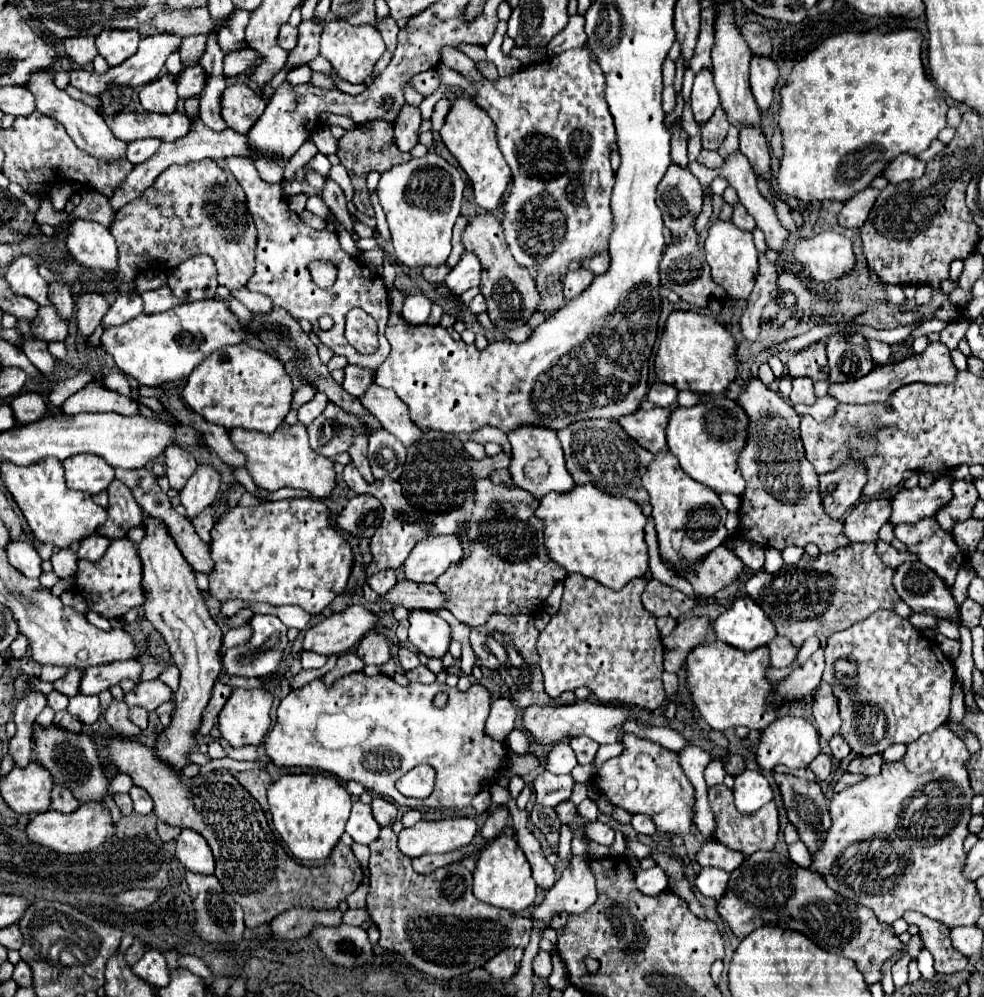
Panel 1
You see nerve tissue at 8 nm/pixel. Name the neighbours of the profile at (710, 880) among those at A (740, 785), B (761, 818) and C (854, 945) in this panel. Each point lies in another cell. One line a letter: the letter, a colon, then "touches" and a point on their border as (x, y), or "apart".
A: apart
B: apart
C: touches (726, 889)

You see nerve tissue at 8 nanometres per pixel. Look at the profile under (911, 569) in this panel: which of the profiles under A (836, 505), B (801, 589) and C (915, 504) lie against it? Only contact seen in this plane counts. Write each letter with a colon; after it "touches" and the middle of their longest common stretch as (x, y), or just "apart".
A: apart
B: touches (893, 585)
C: apart

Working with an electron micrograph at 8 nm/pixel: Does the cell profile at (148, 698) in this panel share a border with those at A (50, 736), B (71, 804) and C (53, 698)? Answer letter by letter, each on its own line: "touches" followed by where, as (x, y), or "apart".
A: apart
B: apart
C: apart

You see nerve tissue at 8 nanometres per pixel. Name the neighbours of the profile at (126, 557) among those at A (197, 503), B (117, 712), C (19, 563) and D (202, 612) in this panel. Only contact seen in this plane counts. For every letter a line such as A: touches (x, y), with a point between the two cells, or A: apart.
A: apart
B: apart
C: apart
D: touches (142, 575)

